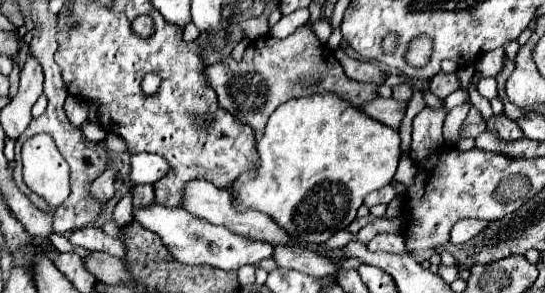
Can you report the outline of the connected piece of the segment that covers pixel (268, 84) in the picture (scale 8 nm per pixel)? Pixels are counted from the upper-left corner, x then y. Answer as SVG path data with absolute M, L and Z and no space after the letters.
M305 24L283 40L261 36L247 46L241 60L233 60L231 56L227 56L217 64L207 66L205 74L219 96L221 108L237 116L237 120L249 124L253 130L263 130L275 108L291 98L331 92L357 106L377 96L375 84L361 84L347 78L341 64L331 52L333 50L319 42L311 24Z

